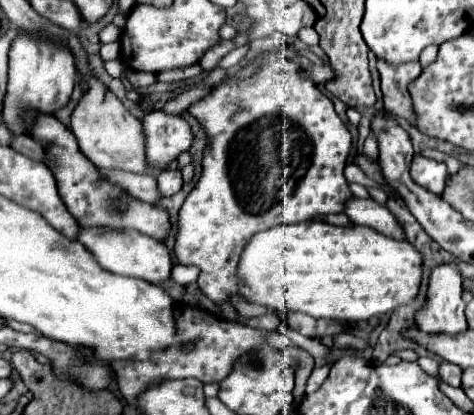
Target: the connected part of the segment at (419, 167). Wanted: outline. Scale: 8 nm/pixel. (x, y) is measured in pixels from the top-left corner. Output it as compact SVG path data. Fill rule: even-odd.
M414 155L412 165L410 165L410 175L414 183L426 187L434 195L440 195L444 189L444 181L448 177L448 169L444 163L438 163L422 155Z

